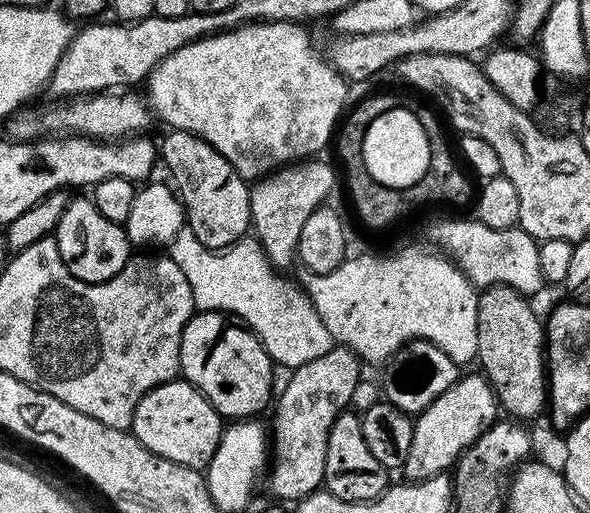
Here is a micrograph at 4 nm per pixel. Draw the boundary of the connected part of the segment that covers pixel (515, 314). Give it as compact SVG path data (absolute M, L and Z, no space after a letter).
M497 286L485 288L478 297L478 353L476 363L481 374L485 375L490 382L490 388L498 398L499 408L506 411L507 416L518 421L534 419L538 414L545 412L548 407L548 384L546 382L546 357L544 348L546 336L544 334L544 323L534 312L531 300L521 295L511 287Z

